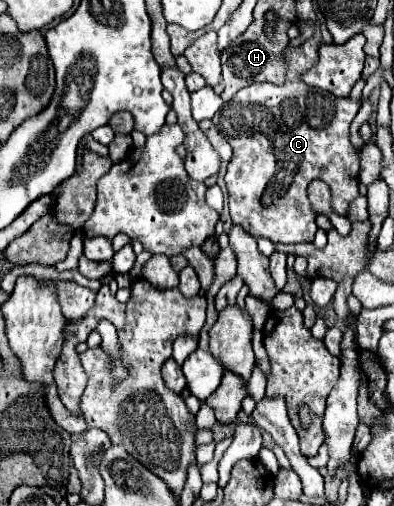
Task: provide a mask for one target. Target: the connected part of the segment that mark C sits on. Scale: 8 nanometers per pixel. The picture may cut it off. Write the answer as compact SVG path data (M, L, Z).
M320 30L298 48L286 48L286 82L282 86L268 82L254 82L248 88L238 90L238 94L220 108L218 124L226 140L230 142L234 154L226 170L226 188L228 188L228 206L234 224L240 224L250 236L262 236L278 244L296 244L312 242L316 234L316 214L308 200L308 184L312 180L324 178L330 186L332 210L336 214L346 214L350 202L358 196L358 170L360 170L360 152L350 144L348 128L354 120L360 104L350 98L336 98L334 94L318 88L310 88L300 80L300 74L310 70L318 62Z

